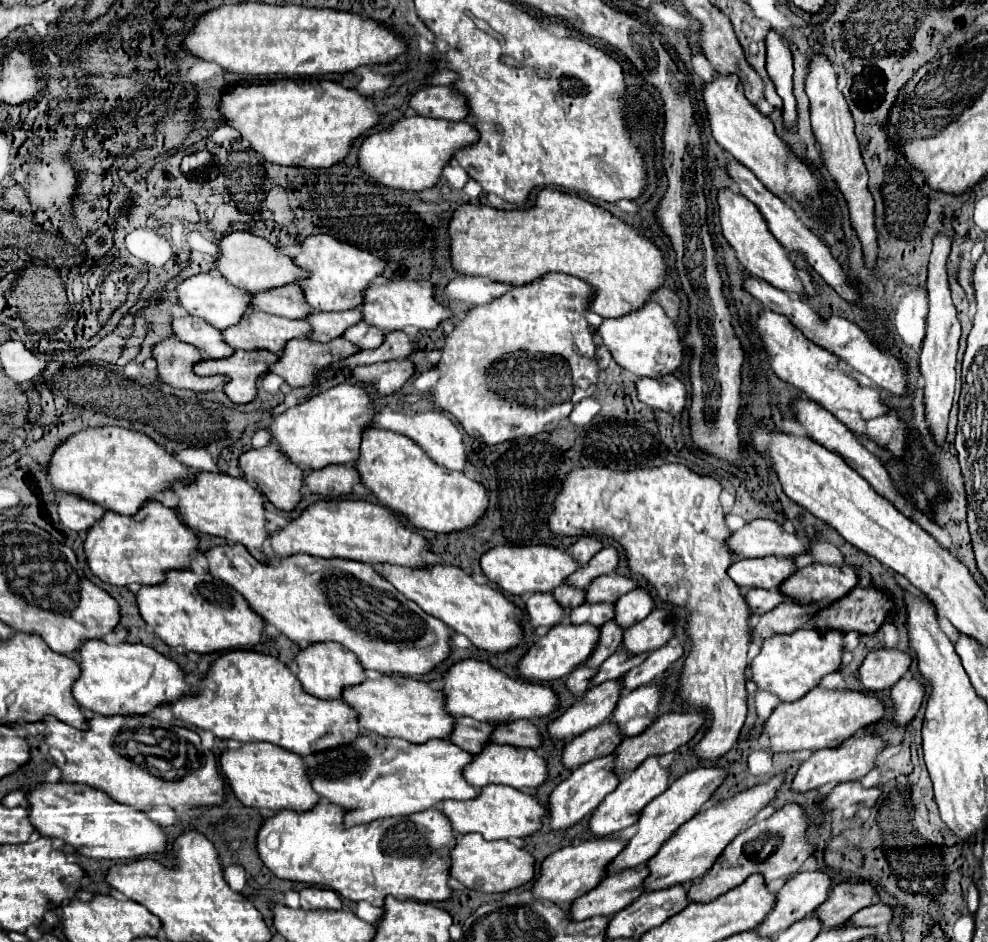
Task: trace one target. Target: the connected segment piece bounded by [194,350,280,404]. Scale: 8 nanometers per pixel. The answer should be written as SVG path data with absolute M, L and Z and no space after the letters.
M236 350L228 360L204 360L196 364L194 372L198 376L226 374L230 382L224 386L224 392L234 404L248 404L258 398L256 380L270 372L270 366L276 364L280 356L272 352L246 352Z

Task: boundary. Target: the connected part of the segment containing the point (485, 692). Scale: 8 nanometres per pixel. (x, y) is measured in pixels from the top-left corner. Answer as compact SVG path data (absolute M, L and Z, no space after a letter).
M462 660L454 664L442 680L444 680L446 708L456 718L470 716L480 722L504 724L508 720L550 716L560 708L560 700L550 686L542 686L520 678L510 678L504 672L492 668L488 662L480 662L480 660Z

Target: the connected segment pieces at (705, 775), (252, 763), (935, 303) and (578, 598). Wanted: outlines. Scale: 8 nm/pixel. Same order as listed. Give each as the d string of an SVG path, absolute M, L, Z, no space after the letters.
M702 766L702 768L696 768L696 770L680 776L664 794L660 794L656 800L652 800L648 804L648 808L642 812L642 816L638 820L638 826L640 826L638 834L628 842L624 852L610 864L610 872L618 872L622 868L636 868L640 864L646 864L652 856L656 856L656 852L662 848L664 840L672 838L674 832L682 824L686 824L712 798L714 790L718 786L722 786L726 776L728 776L726 770L714 768L714 766Z
M242 744L238 750L226 750L220 756L220 768L238 800L252 808L308 812L320 800L320 796L312 790L304 760L294 752L276 748L274 744Z
M936 234L934 238L934 248L930 254L930 264L928 264L928 300L930 300L930 310L928 310L928 328L926 328L926 338L922 344L920 352L920 372L926 380L924 386L924 402L926 402L926 420L928 426L934 434L934 440L938 444L944 442L946 438L946 424L948 424L948 412L952 408L952 396L954 396L954 380L956 380L956 352L958 352L958 340L962 334L960 320L956 316L956 308L950 298L950 286L948 286L948 272L946 272L946 260L950 254L952 240L946 234Z
M562 584L558 590L552 592L554 598L562 604L562 608L566 610L572 610L576 606L580 606L582 602L586 602L586 596L584 596L584 590L582 588L572 588L568 584Z

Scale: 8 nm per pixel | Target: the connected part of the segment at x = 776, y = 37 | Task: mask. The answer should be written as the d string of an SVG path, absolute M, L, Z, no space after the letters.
M770 30L766 38L768 54L766 54L766 70L776 86L778 96L784 100L784 124L788 128L794 126L796 122L796 98L792 94L792 54L784 46L782 36L774 30Z

